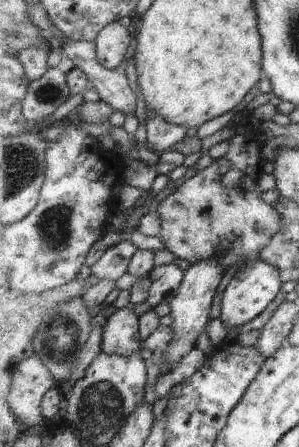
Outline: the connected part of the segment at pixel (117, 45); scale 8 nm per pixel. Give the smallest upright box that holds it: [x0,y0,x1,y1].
[95,21,134,69]

